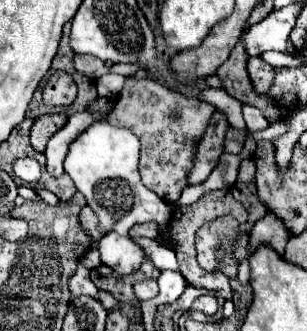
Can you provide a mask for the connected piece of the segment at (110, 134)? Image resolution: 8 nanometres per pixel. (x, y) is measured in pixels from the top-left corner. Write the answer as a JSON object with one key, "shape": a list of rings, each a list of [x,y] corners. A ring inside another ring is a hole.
{"shape":[[[107,121],[93,123],[69,147],[65,159],[65,173],[69,173],[77,191],[85,195],[87,205],[99,217],[101,235],[109,231],[127,235],[129,229],[137,223],[155,221],[159,225],[167,225],[171,221],[169,205],[141,183],[139,157],[141,157],[139,137],[135,137],[127,129],[113,127]]]}

